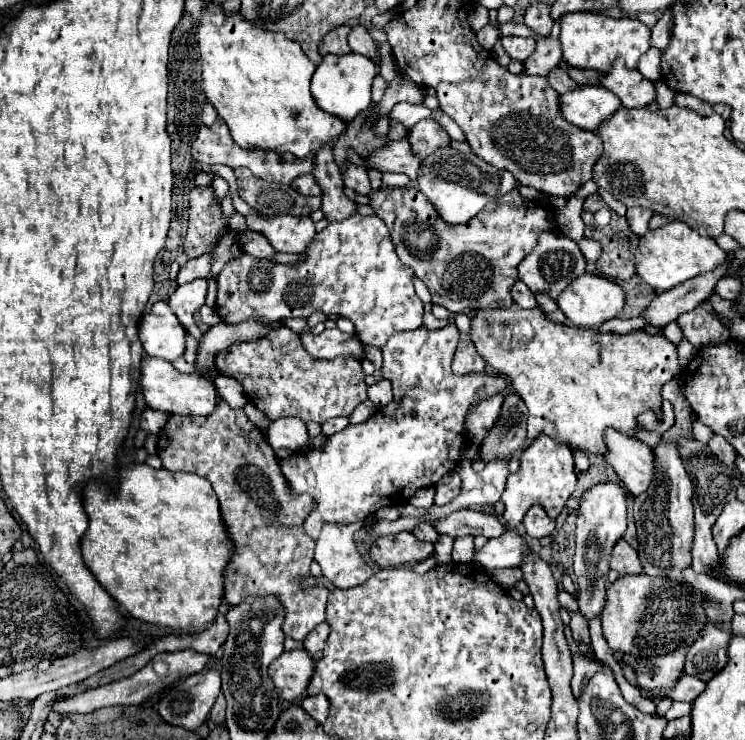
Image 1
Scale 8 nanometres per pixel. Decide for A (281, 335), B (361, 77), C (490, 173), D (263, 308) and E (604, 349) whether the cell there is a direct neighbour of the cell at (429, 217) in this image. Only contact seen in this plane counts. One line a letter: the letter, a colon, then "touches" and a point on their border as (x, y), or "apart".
A: apart
B: apart
C: touches (467, 221)
D: touches (394, 245)
E: touches (494, 308)

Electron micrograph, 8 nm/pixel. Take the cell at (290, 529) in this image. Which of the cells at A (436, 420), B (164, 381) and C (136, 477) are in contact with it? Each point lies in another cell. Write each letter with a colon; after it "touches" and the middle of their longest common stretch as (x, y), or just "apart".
A: touches (300, 493)
B: touches (197, 416)
C: touches (222, 519)

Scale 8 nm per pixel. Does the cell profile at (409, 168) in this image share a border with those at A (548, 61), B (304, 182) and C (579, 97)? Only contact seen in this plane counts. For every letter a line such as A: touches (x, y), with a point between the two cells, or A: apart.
A: apart
B: apart
C: apart

